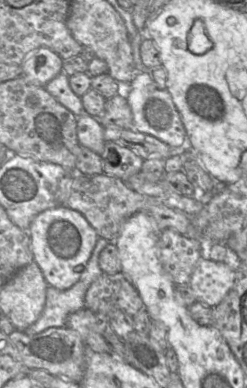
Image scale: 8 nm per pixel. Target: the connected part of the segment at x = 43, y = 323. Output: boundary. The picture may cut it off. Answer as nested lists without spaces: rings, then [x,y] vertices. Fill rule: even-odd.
[[[98,237],[81,278],[71,288],[58,290],[51,286],[47,287],[44,309],[39,319],[24,331],[27,335],[35,335],[50,327],[65,326],[70,314],[84,309],[87,289],[103,273],[99,265],[99,255],[107,244],[107,240]]]

